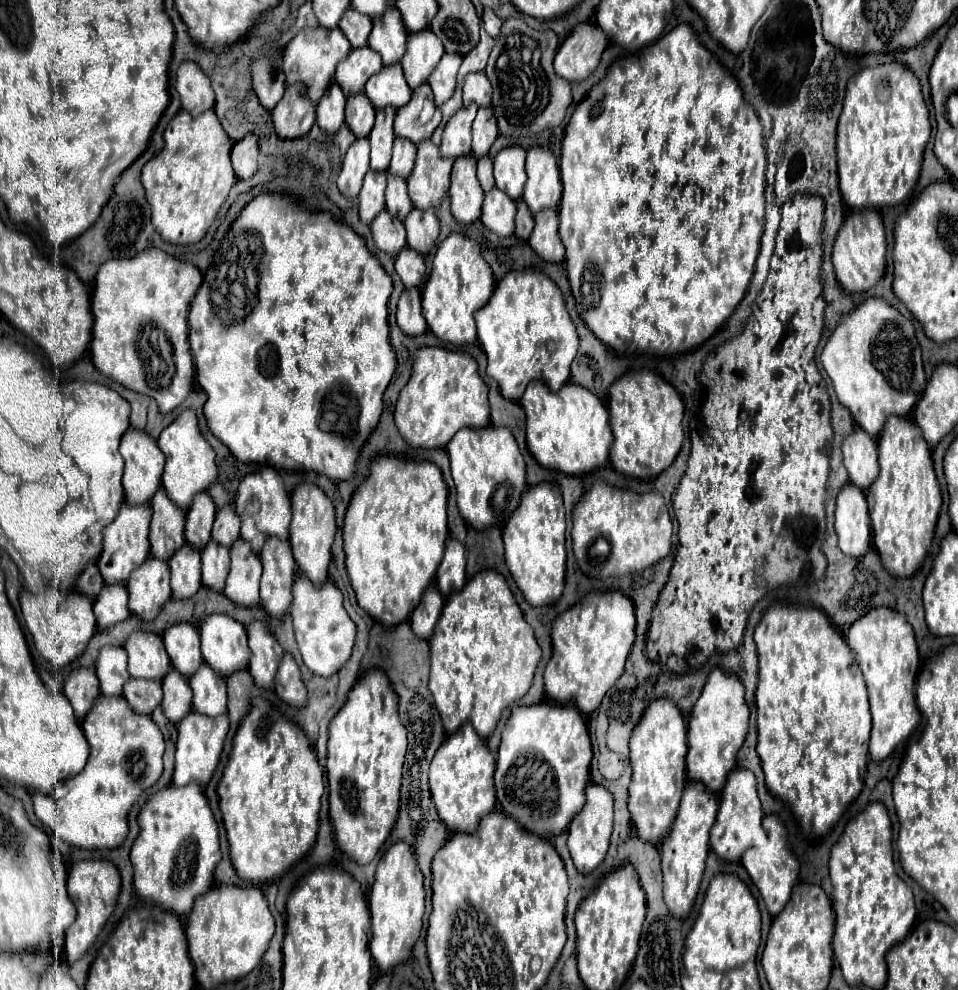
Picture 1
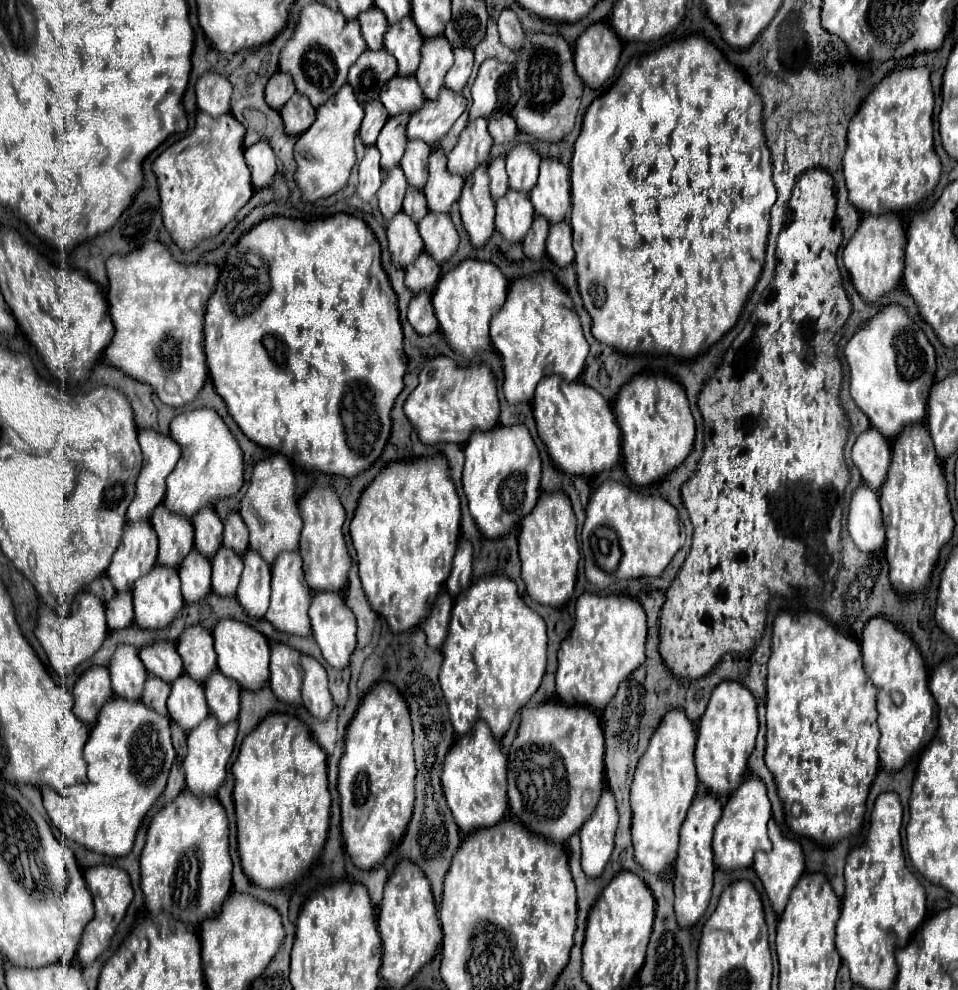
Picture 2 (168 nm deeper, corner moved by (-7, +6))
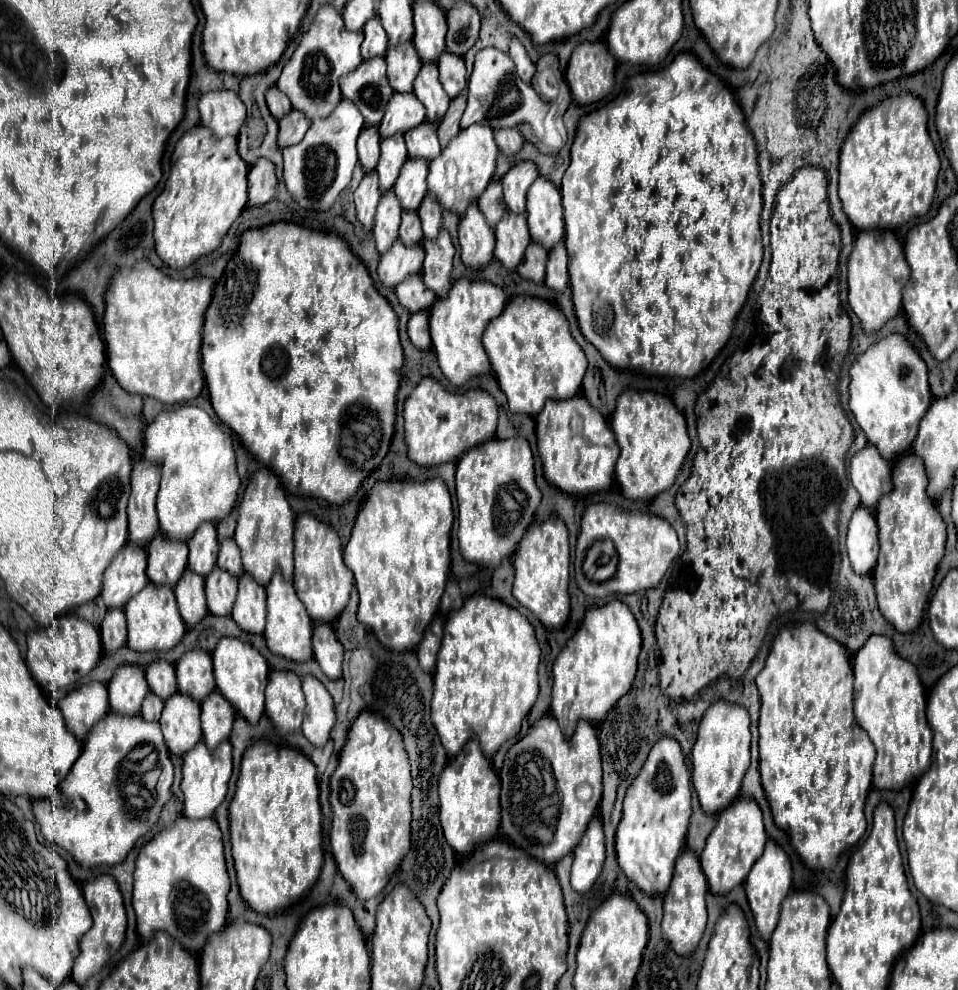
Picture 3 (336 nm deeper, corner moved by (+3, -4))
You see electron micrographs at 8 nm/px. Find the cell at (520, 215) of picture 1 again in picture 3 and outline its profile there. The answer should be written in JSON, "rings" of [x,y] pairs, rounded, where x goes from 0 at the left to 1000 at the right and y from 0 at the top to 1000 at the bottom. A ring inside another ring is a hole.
{"rings":[[[554,242],[550,253],[548,253],[548,261],[542,267],[540,275],[548,283],[567,285],[569,283],[569,265],[571,265],[571,253],[565,246]]]}

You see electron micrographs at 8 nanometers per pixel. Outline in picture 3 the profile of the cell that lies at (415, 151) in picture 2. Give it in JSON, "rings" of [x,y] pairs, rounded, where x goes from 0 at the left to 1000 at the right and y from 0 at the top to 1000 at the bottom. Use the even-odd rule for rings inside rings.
{"rings":[[[425,160],[423,168],[419,168],[416,180],[410,188],[421,212],[435,212],[439,202],[446,196],[446,162]]]}

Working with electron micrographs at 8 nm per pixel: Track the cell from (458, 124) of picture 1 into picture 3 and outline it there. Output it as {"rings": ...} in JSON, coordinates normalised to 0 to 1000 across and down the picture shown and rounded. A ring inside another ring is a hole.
{"rings":[[[498,125],[481,131],[469,143],[469,147],[452,164],[448,164],[448,180],[446,180],[448,196],[452,196],[462,210],[469,210],[481,218],[485,210],[502,198],[502,194],[515,180],[519,156],[521,152],[515,143],[515,131],[510,127]]]}

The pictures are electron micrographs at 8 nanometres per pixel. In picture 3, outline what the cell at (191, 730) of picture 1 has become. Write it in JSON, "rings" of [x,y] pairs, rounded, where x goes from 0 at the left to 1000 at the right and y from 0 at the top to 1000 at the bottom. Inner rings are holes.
{"rings":[[[206,749],[206,754],[201,754],[201,758],[197,758],[191,764],[191,790],[189,790],[189,798],[193,804],[193,814],[191,814],[191,824],[193,826],[218,826],[222,824],[224,816],[233,810],[235,802],[237,802],[237,792],[241,786],[241,754],[239,749],[231,749],[231,754],[227,754],[227,758],[218,758],[214,754],[214,749]]]}

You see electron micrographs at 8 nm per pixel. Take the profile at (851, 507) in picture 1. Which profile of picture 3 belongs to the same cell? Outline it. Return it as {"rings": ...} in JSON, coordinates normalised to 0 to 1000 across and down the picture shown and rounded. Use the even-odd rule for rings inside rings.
{"rings":[[[897,511],[886,527],[884,558],[890,576],[895,576],[897,580],[905,580],[911,576],[918,560],[915,529],[913,529],[913,521],[903,511]]]}

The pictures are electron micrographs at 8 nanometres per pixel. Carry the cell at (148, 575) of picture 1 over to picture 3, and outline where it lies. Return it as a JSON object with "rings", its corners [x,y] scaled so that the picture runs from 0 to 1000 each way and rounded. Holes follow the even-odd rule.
{"rings":[[[153,590],[145,600],[141,600],[133,612],[128,614],[130,624],[133,624],[133,653],[143,659],[153,659],[153,657],[176,657],[181,655],[193,640],[195,632],[189,626],[183,610],[183,600],[178,592],[162,592]]]}

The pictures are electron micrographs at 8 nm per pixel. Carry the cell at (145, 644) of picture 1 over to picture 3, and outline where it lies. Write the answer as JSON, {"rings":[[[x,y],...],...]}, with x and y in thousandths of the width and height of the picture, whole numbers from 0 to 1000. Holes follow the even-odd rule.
{"rings":[[[162,667],[151,675],[151,685],[156,691],[156,697],[164,701],[166,705],[176,705],[178,701],[185,699],[185,689],[183,689],[183,675],[174,667]]]}

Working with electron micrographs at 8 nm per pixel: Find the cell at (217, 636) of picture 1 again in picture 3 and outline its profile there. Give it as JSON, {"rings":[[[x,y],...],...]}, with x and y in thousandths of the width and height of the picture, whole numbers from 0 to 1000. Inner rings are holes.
{"rings":[[[231,644],[231,648],[227,648],[224,657],[220,659],[220,665],[222,665],[224,691],[231,697],[231,701],[235,701],[235,705],[239,705],[243,715],[258,729],[268,731],[268,727],[272,725],[275,715],[277,715],[275,699],[277,699],[279,681],[281,681],[279,667],[260,648],[252,648],[249,644]]]}

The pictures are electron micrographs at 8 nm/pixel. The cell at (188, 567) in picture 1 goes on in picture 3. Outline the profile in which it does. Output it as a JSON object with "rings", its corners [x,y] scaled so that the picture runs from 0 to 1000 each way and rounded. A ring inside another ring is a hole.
{"rings":[[[195,574],[181,594],[185,602],[187,620],[195,632],[206,630],[216,620],[212,592],[214,592],[214,584]]]}

